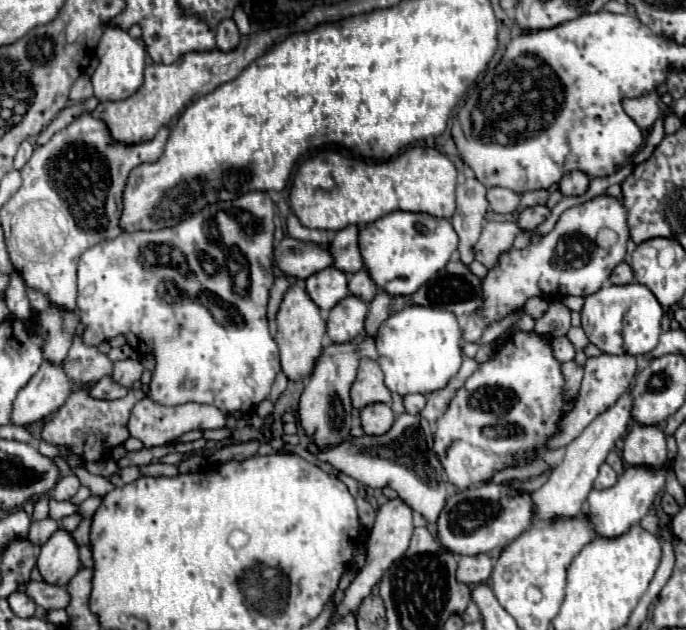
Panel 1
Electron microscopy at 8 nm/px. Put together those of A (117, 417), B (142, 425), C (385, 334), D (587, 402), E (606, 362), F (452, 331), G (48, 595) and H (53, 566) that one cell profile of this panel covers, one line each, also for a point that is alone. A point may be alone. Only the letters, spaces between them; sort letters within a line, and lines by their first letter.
A
B
C F
D E
G
H

